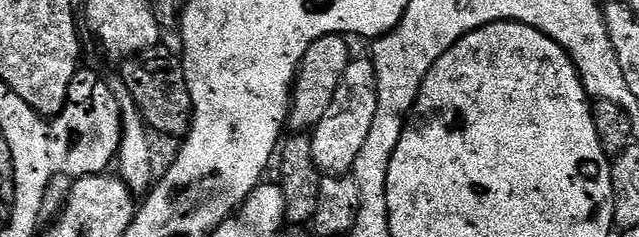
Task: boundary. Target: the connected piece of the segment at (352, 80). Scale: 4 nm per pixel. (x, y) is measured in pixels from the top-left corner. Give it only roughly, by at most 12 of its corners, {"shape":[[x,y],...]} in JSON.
{"shape":[[355,57],[309,135],[326,176],[346,176],[372,129],[373,61]]}

